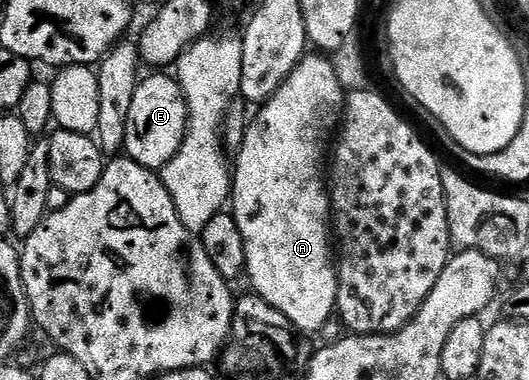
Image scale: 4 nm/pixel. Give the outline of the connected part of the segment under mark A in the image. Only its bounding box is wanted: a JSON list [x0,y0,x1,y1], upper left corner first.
[231,54,347,333]

